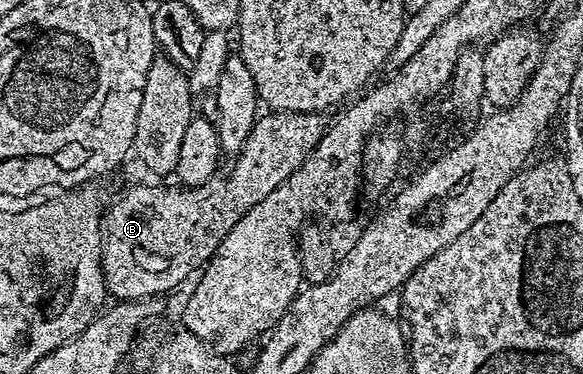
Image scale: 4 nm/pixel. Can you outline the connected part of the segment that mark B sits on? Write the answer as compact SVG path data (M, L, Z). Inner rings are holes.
M270 111L259 114L252 125L252 133L244 141L244 149L233 156L230 172L226 176L215 177L199 187L130 187L114 204L104 211L102 228L102 276L106 282L107 292L115 300L152 299L165 296L165 291L178 287L190 274L206 266L210 258L218 254L218 246L228 237L232 225L252 209L272 189L276 189L316 149L318 142L324 137L328 126L325 114L296 113L295 111Z

